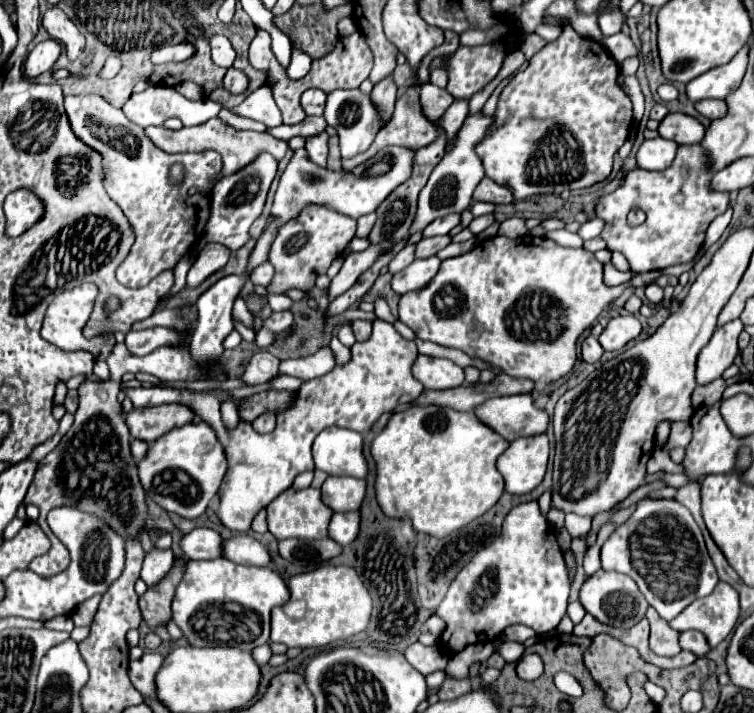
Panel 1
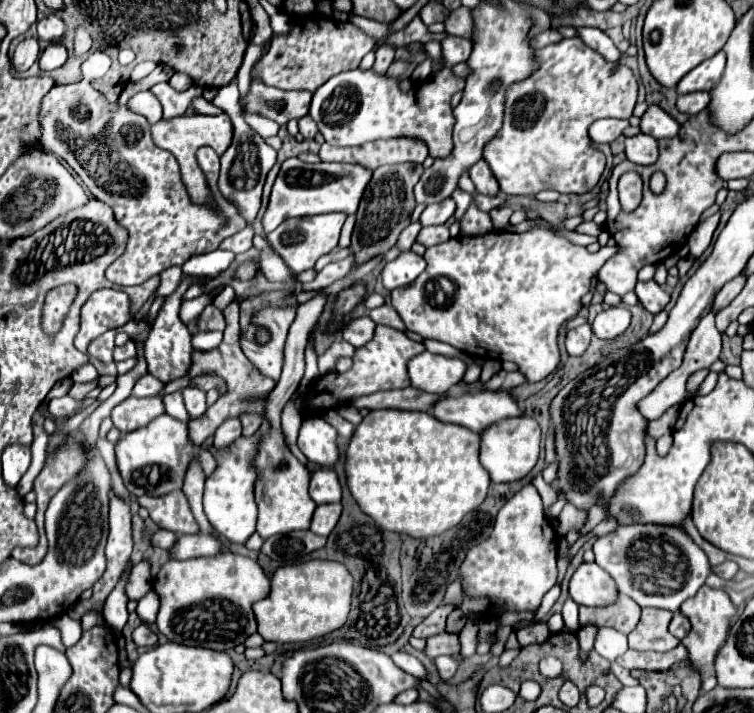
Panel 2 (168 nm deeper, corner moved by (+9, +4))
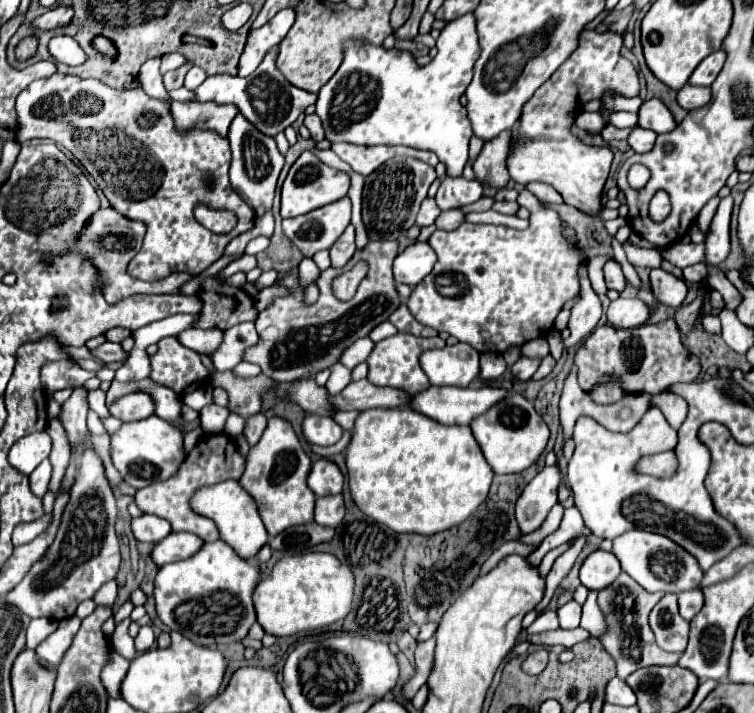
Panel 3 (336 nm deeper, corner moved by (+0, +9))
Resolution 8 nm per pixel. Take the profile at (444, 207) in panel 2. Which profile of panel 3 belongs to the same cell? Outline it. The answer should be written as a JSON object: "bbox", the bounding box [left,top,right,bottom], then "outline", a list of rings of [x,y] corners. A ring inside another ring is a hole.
{"bbox":[435,175,483,211],"outline":[[[463,175],[459,177],[445,177],[441,181],[441,187],[435,195],[435,201],[439,205],[441,211],[447,209],[457,209],[463,205],[471,205],[475,201],[479,201],[483,195],[483,187],[479,181],[475,179],[465,179]]]}

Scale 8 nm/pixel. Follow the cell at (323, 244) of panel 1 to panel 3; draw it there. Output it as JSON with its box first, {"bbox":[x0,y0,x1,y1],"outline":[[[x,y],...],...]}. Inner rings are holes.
{"bbox":[283,197,351,257],"outline":[[[343,197],[311,213],[283,219],[285,235],[303,251],[313,257],[321,249],[329,249],[345,231],[351,221],[351,201]]]}

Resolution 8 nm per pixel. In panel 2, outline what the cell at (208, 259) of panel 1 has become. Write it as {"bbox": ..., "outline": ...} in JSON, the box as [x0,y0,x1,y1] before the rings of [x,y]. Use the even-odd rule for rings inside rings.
{"bbox":[146,276,206,382],"outline":[[[184,276],[178,284],[178,288],[164,298],[164,304],[152,324],[150,336],[146,340],[146,362],[148,362],[148,372],[152,376],[156,376],[162,382],[172,382],[176,378],[182,378],[186,374],[186,368],[190,368],[190,352],[192,352],[192,334],[188,332],[188,328],[180,322],[178,318],[178,310],[184,298],[184,292],[192,286],[192,284],[200,284],[202,280],[206,280],[206,276]]]}

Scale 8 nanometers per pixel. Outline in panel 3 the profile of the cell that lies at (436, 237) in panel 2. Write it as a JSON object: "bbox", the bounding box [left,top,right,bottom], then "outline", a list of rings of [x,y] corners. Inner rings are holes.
{"bbox":[435,209,465,231],"outline":[[[449,209],[449,211],[443,211],[443,213],[437,217],[435,225],[437,225],[437,229],[453,231],[453,229],[457,229],[463,221],[465,221],[465,213],[463,213],[461,209]]]}

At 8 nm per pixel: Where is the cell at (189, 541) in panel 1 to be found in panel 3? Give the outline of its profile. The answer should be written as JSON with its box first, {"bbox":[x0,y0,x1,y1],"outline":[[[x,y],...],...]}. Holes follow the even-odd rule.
{"bbox":[131,515,171,543],"outline":[[[141,515],[131,521],[131,531],[137,541],[157,543],[171,533],[171,525],[157,515]]]}

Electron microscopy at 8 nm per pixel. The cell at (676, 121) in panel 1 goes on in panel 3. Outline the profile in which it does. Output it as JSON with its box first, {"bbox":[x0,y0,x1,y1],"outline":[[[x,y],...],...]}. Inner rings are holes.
{"bbox":[637,99,677,133],"outline":[[[659,99],[643,101],[643,105],[639,107],[637,115],[639,115],[637,125],[643,127],[643,129],[651,129],[655,133],[669,133],[677,125],[673,115],[671,115],[671,111]]]}

